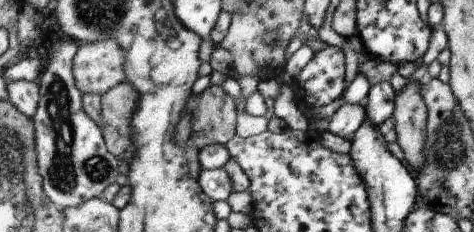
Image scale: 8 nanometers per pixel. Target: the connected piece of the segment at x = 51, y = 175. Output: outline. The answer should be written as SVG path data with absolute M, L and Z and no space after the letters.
M63 34L54 38L40 75L40 102L38 113L33 117L44 188L55 205L64 211L82 206L93 198L101 198L105 189L121 175L119 158L109 151L102 128L83 105L83 93L74 74L74 59L78 49L75 41Z

